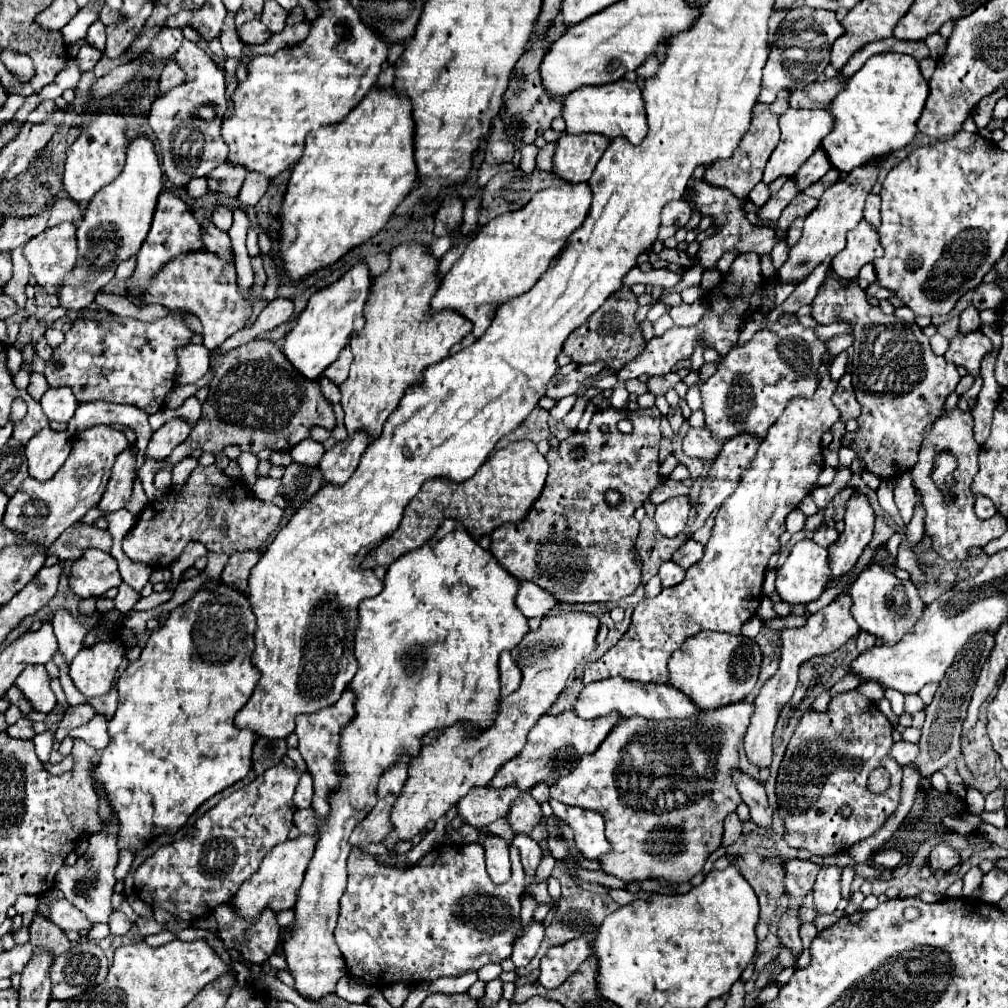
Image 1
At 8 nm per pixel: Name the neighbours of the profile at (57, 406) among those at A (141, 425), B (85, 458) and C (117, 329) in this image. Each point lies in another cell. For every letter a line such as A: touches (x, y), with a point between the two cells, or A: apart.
A: touches (74, 412)
B: apart
C: touches (67, 387)

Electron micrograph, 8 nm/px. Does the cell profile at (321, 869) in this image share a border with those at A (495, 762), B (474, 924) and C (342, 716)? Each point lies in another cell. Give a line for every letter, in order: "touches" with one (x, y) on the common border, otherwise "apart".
A: touches (478, 733)
B: touches (339, 913)
C: touches (336, 757)

